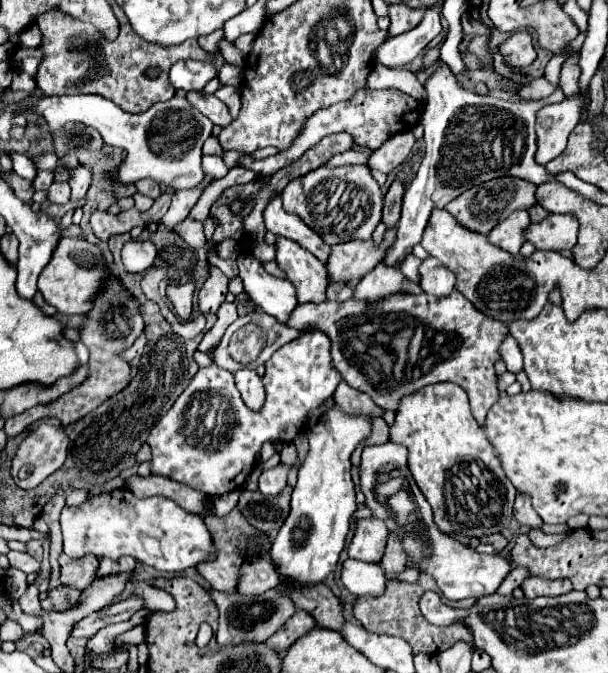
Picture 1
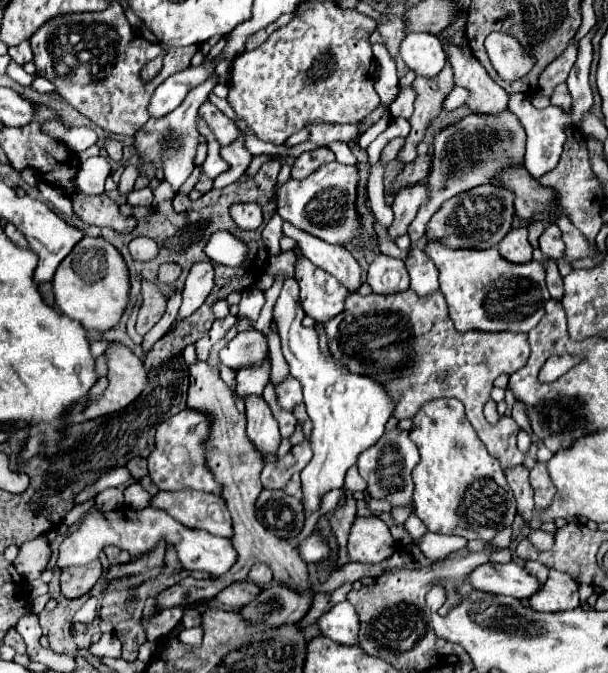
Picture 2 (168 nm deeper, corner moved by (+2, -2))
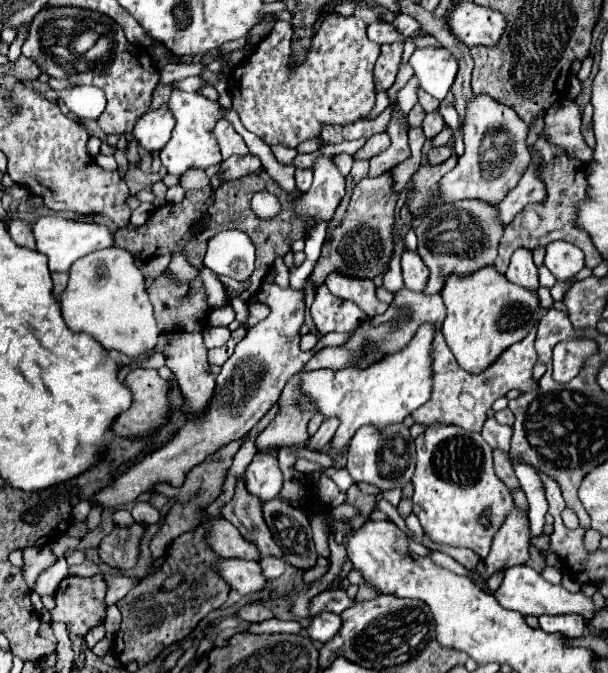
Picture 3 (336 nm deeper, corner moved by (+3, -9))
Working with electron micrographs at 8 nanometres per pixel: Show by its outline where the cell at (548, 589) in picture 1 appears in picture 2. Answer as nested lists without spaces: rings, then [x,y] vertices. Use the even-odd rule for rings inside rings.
[[[550,571],[548,581],[528,599],[534,611],[558,611],[558,609],[572,609],[578,605],[578,583],[566,573]]]

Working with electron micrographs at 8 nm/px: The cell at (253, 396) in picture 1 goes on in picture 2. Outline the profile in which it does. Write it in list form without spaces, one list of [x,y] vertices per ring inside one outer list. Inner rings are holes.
[[[260,395],[246,397],[246,435],[254,443],[254,447],[264,453],[266,461],[276,461],[276,449],[280,445],[280,431],[278,421],[274,419],[270,405]]]

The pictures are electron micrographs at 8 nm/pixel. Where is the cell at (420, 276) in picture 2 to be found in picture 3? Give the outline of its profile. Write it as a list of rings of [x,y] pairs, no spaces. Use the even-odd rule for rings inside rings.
[[[405,250],[401,256],[401,272],[403,272],[405,288],[413,292],[421,292],[423,284],[429,278],[429,268],[423,264],[421,256],[411,250]]]

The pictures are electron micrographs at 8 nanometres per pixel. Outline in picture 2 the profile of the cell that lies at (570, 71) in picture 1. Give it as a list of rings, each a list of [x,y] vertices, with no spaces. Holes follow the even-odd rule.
[[[566,83],[556,85],[556,89],[554,89],[550,101],[552,101],[552,105],[558,105],[558,107],[562,107],[562,109],[570,109],[570,101],[572,101],[572,97],[570,97],[570,93],[568,93]]]

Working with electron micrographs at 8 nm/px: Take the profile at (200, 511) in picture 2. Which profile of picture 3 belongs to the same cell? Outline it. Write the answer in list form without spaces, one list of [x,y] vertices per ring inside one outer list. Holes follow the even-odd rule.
[[[209,520],[209,544],[223,558],[241,558],[241,560],[259,560],[259,550],[255,544],[247,542],[239,530],[227,520]]]

